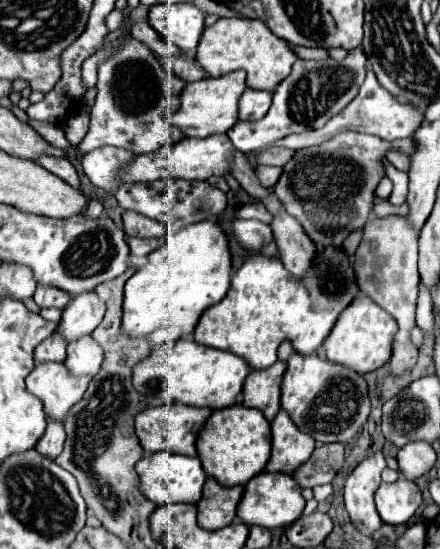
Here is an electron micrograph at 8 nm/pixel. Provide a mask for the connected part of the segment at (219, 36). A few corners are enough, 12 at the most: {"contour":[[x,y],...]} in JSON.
{"contour":[[219,18],[195,60],[273,92],[297,56],[261,20]]}

